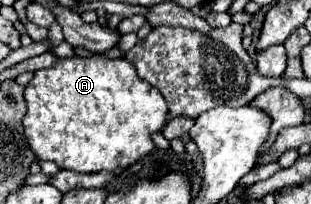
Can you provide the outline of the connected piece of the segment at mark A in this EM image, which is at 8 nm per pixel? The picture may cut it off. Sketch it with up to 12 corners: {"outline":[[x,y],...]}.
{"outline":[[58,58],[24,90],[38,160],[154,150],[166,102],[126,58]]}

